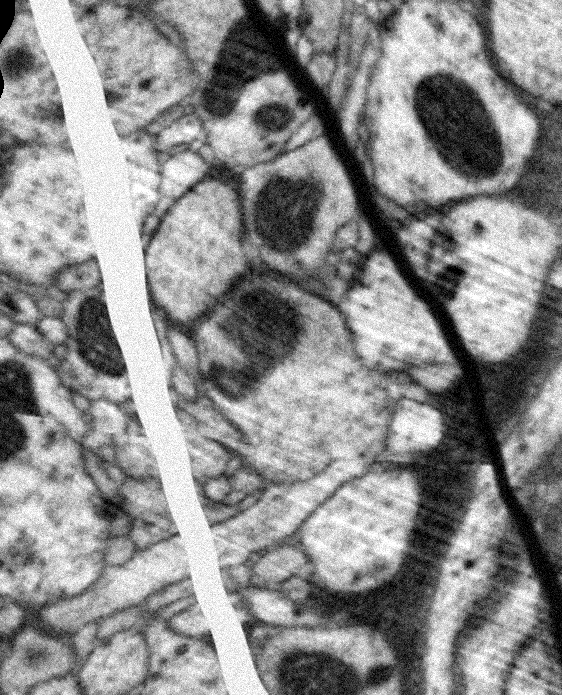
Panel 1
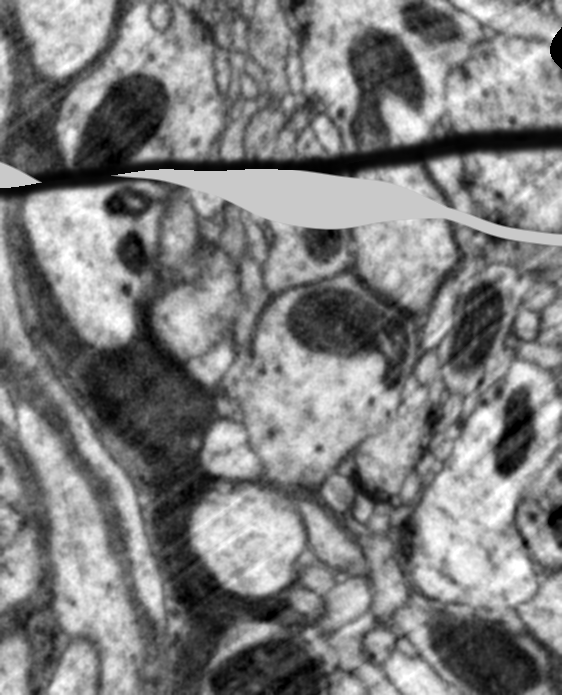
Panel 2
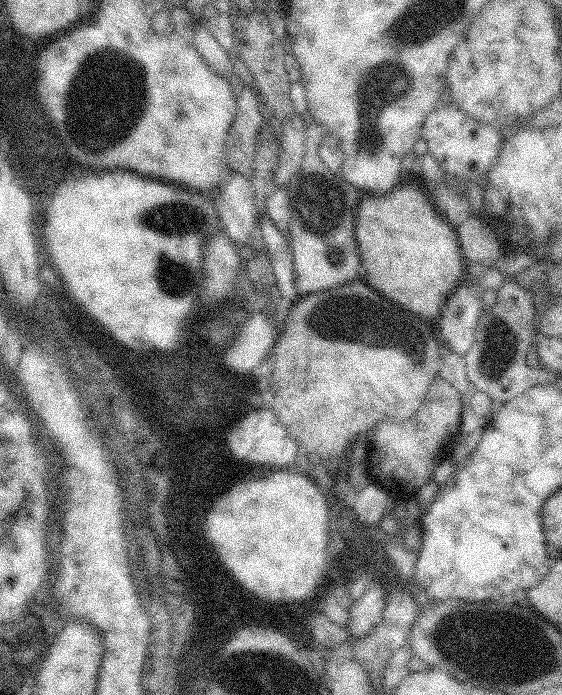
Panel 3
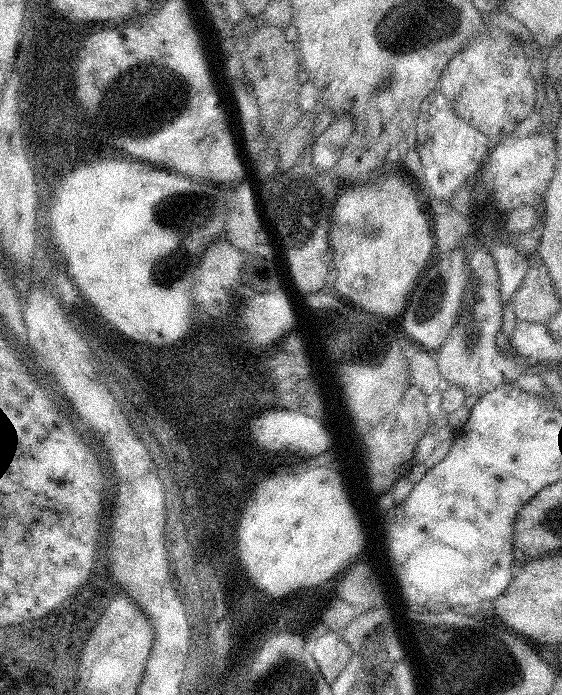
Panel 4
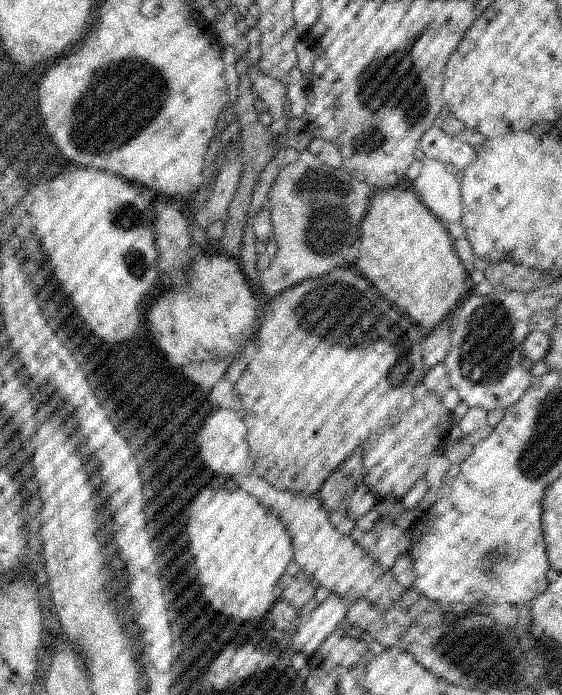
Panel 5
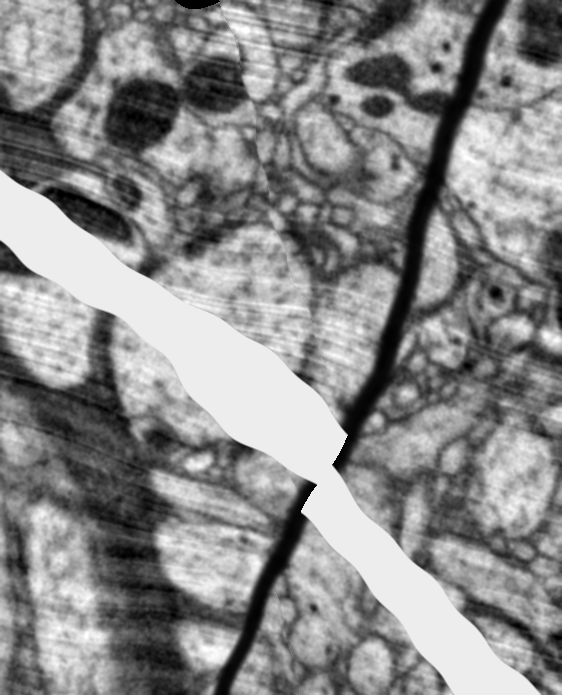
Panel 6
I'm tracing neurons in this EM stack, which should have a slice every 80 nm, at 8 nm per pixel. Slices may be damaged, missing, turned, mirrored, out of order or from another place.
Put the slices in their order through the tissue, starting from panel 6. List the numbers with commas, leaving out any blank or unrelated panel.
6, 1, 5, 2, 3, 4

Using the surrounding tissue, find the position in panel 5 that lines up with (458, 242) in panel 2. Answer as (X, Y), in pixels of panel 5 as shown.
(464, 260)

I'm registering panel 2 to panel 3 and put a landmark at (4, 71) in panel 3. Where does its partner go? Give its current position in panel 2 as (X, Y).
(30, 107)

